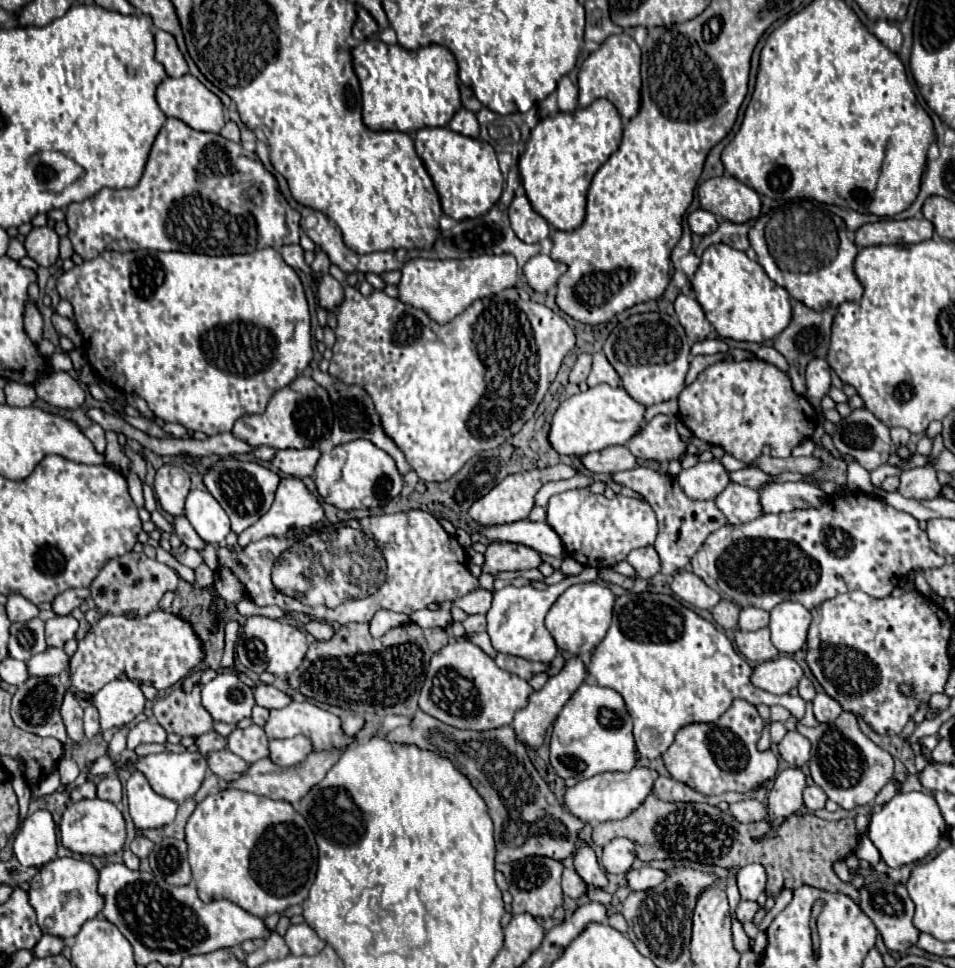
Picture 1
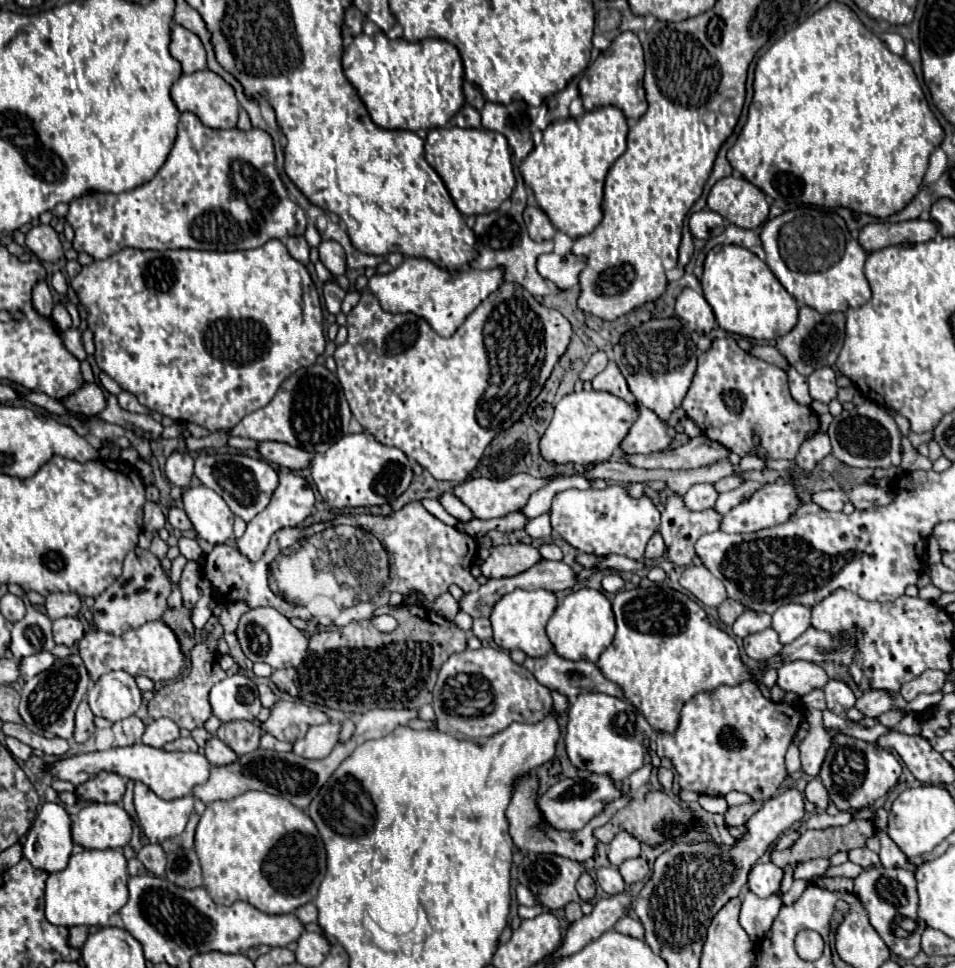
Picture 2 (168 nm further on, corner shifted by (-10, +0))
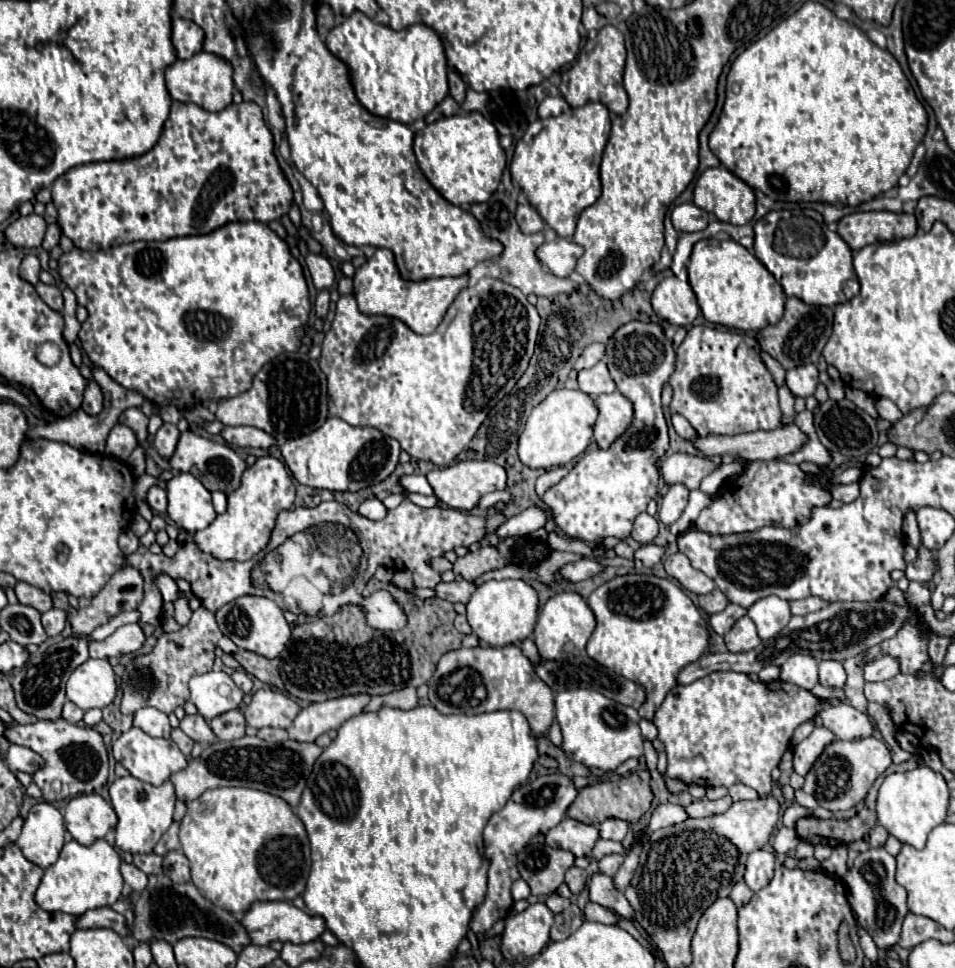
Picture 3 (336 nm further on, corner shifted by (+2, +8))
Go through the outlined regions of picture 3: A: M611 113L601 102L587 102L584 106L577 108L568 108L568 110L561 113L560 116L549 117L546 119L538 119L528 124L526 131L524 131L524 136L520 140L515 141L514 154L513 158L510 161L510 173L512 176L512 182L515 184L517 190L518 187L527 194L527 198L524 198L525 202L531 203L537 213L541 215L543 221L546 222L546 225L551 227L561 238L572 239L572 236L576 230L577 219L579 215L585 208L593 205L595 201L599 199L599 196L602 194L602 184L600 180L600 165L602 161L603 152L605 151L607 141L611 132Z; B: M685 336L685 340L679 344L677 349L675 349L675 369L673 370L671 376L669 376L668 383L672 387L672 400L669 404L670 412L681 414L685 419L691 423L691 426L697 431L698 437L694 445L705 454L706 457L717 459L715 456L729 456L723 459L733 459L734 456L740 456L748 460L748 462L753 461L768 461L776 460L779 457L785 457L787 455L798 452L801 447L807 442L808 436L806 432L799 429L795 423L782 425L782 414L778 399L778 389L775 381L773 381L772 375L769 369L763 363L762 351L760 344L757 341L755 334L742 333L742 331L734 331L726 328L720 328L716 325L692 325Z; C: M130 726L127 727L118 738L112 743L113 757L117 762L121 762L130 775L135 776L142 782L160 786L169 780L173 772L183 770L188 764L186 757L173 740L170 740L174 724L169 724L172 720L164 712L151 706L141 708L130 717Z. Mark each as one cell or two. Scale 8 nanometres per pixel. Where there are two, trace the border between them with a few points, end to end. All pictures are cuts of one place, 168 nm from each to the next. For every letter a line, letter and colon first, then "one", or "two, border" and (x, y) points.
A: one
B: two, border (781, 425), (768, 430), (759, 429), (733, 435), (712, 434), (698, 437)
C: two, border (130, 726), (134, 725), (150, 735), (169, 739)

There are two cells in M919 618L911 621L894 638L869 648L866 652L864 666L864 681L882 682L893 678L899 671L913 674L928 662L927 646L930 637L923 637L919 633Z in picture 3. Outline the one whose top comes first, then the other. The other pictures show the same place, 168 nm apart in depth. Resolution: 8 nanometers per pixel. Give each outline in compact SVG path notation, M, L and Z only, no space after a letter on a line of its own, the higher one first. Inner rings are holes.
M919 618L911 619L903 628L900 628L894 638L869 648L866 652L866 661L873 660L881 654L889 654L899 660L901 673L918 672L923 664L928 662L927 646L930 639L919 633L919 622Z
M881 654L873 660L866 661L864 666L864 681L882 682L893 678L900 671L897 658L889 654Z

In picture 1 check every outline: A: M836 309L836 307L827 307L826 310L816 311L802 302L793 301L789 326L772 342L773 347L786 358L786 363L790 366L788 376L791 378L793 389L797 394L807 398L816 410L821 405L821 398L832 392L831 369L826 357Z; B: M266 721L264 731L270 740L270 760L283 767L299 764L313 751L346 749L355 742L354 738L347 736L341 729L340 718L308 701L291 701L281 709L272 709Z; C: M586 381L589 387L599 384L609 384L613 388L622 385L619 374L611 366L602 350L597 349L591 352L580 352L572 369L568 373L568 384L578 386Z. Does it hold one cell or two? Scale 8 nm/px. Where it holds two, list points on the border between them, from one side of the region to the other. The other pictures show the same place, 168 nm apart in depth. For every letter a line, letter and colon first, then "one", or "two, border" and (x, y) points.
A: two, border (825, 359), (823, 357), (814, 357), (805, 367), (804, 395)
B: two, border (270, 741), (274, 738), (287, 738), (304, 734), (310, 740), (314, 750)
C: two, border (592, 352), (591, 369), (586, 377), (586, 381)

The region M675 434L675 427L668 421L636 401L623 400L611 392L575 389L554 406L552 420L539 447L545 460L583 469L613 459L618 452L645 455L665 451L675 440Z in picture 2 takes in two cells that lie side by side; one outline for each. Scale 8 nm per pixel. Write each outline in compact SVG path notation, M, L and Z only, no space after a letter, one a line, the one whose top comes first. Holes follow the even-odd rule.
M575 389L554 406L554 413L539 447L543 458L559 464L572 464L583 469L613 459L620 452L623 439L639 419L636 401L626 401L611 392Z
M640 405L638 407L639 419L623 439L620 452L645 455L667 450L669 444L675 440L675 427L668 421L661 420L649 408Z

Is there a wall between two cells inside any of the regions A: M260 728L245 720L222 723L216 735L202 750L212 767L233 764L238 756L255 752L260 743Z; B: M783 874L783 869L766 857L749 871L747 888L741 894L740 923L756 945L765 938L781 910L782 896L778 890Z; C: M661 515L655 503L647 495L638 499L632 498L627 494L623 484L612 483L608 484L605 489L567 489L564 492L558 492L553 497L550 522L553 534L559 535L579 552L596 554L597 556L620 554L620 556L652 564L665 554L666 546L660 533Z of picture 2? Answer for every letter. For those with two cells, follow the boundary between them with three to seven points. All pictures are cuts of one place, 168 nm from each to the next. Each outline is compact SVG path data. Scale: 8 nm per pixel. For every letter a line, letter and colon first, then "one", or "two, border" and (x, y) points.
A: two, border (216, 734), (227, 744), (238, 755)
B: two, border (746, 890), (750, 890), (761, 897), (777, 893)
C: two, border (659, 532), (657, 531), (646, 543), (643, 552), (644, 560)

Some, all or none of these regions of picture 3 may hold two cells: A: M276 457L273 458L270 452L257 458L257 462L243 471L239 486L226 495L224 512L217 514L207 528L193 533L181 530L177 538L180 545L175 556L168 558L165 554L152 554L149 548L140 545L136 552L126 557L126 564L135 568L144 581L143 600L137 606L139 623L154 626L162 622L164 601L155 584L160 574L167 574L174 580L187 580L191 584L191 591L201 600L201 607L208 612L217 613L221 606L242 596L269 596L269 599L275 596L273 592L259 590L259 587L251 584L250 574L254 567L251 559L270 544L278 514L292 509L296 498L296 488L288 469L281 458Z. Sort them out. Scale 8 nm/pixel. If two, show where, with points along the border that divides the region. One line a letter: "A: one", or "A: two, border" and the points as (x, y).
A: two, border (180, 544), (185, 541), (191, 541), (201, 551), (217, 559), (250, 560)

